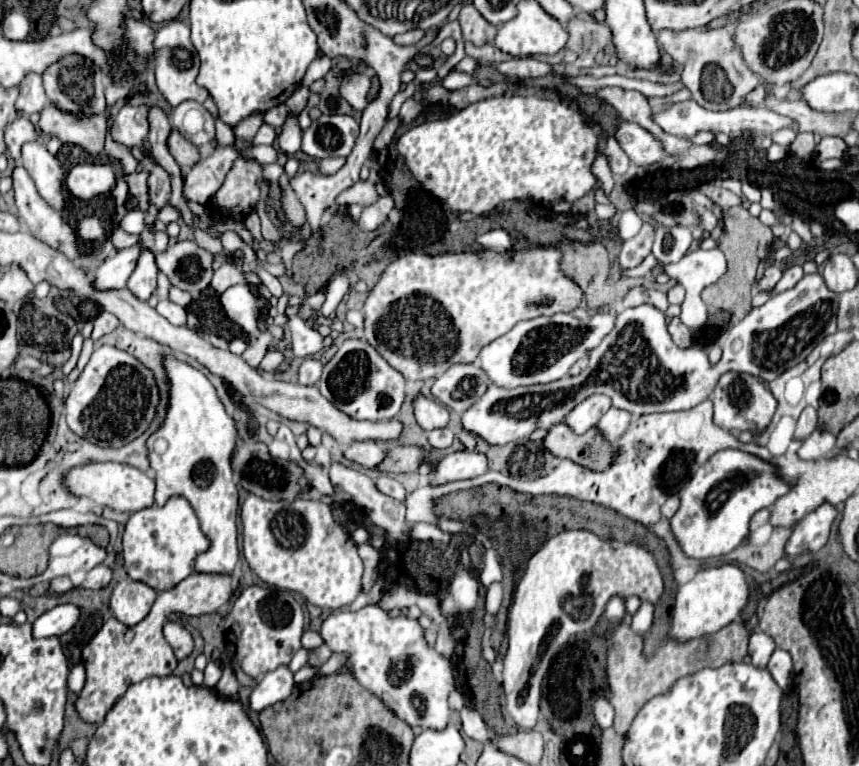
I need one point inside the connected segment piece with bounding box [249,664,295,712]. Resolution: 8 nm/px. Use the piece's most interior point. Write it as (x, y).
(278, 684)

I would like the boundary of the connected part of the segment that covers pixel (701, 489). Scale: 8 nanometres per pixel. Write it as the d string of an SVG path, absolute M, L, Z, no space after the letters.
M727 448L727 452L721 450L709 460L709 468L701 466L679 492L681 506L675 512L675 516L671 518L671 530L677 538L677 542L681 544L683 552L691 558L711 558L711 556L729 554L749 534L749 520L753 518L753 514L761 508L773 506L777 498L781 498L783 494L787 494L791 490L791 486L793 484L789 484L787 480L783 480L779 476L779 468L775 464L761 460L753 454L741 452L741 450L733 450L733 448Z

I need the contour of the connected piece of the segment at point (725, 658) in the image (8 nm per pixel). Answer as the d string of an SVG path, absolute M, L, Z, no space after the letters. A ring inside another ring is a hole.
M735 620L729 626L717 630L715 634L705 634L695 640L679 642L669 640L665 646L657 650L655 656L645 658L643 656L643 638L633 632L625 622L617 624L615 630L609 636L609 648L607 648L607 684L611 690L611 704L615 706L615 722L613 728L617 734L625 734L637 716L637 712L649 702L653 696L665 694L671 690L671 686L681 678L695 674L703 668L717 668L729 662L743 662L747 656L747 642L749 636L755 632L755 628L743 620Z

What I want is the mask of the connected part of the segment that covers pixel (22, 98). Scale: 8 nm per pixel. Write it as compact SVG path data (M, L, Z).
M29 74L21 84L19 84L19 98L15 102L15 108L19 114L35 114L41 112L47 106L49 98L43 90L43 82L39 74Z

